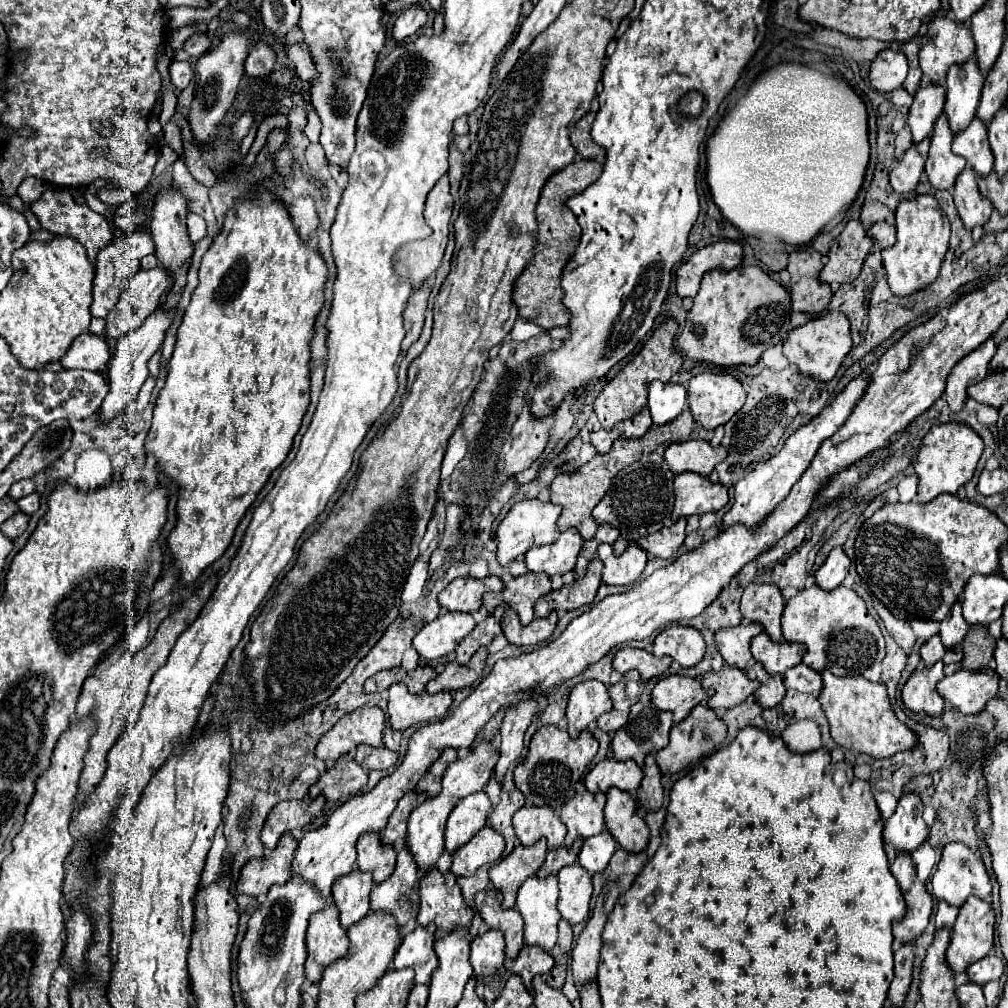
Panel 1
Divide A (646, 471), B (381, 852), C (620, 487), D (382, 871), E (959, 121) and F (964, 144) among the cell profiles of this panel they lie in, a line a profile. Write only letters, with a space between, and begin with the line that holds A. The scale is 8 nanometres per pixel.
A C
B D
E
F

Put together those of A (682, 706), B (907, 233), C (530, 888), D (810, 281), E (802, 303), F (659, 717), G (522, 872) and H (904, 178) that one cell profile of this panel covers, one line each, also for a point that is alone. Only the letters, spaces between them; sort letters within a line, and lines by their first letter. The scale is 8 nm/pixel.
A
B
C
D E
F
G
H

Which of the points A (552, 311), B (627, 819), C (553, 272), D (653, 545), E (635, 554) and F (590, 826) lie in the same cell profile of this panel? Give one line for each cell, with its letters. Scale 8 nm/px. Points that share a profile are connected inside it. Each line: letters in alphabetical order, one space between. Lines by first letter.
A C
B
D
E
F

